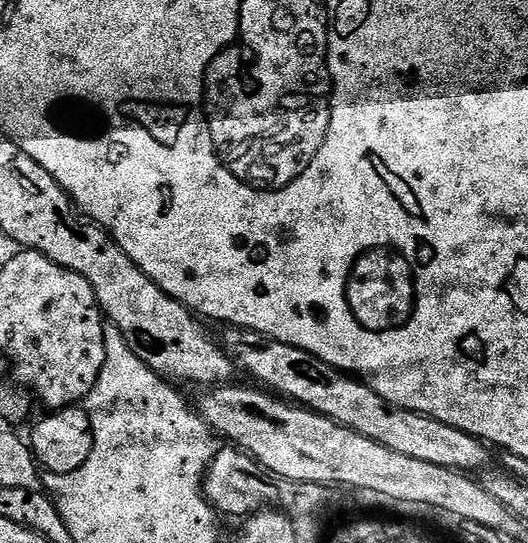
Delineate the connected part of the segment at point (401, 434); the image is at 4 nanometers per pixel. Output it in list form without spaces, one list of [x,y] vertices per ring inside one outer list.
[[[227,328],[224,331],[223,338],[221,337],[223,349],[242,369],[244,366],[260,382],[256,382],[260,387],[313,410],[316,414],[324,414],[340,426],[385,448],[393,448],[393,452],[401,452],[401,456],[426,460],[429,464],[441,464],[441,468],[464,472],[483,472],[490,467],[487,465],[491,462],[492,451],[488,443],[469,436],[469,432],[461,432],[461,428],[441,424],[441,420],[433,420],[397,404],[389,404],[389,400],[377,396],[373,388],[369,388],[358,378],[325,364],[325,360],[317,360],[317,356],[301,348],[293,348],[284,342],[275,341],[274,338],[266,338],[256,330]]]

